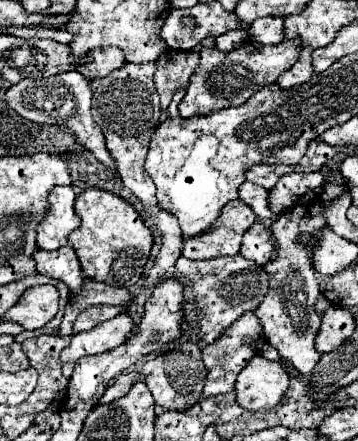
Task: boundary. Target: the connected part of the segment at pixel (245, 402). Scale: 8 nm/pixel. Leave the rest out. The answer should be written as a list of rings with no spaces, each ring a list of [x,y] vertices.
[[[255,355],[237,377],[237,405],[247,411],[275,409],[281,405],[289,381],[281,363]]]

